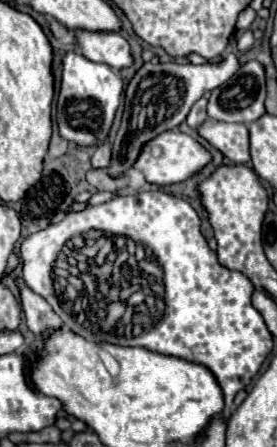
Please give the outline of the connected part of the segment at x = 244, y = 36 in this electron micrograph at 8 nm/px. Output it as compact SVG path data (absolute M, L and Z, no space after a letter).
M251 30L242 31L236 37L237 48L241 52L251 49L254 42L255 38Z

